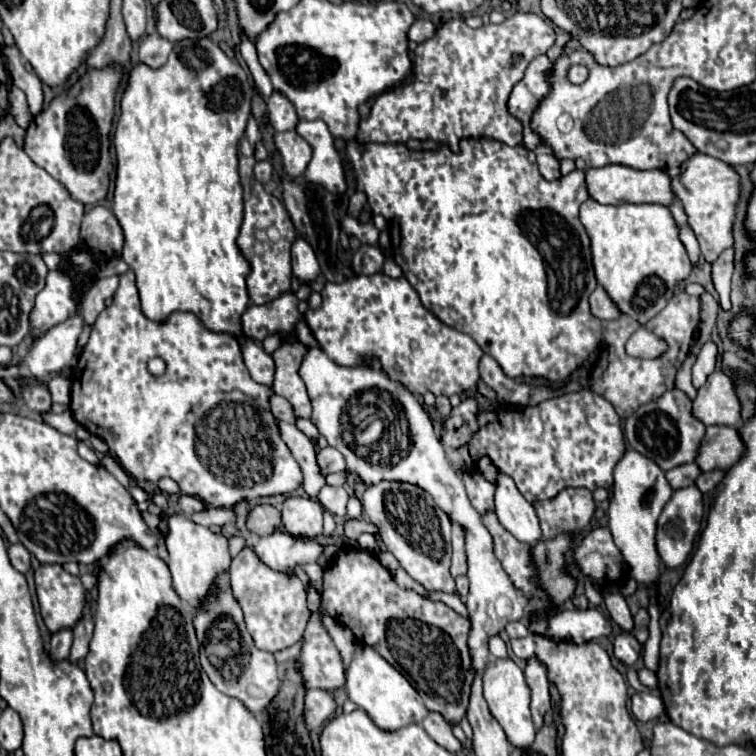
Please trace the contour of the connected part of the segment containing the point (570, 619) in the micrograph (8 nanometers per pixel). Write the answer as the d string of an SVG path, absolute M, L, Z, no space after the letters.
M563 610L549 618L549 630L545 636L553 640L571 640L587 642L613 632L611 620L605 618L599 610Z

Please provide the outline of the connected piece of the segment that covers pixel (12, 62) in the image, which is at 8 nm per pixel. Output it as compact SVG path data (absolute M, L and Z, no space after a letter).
M3 46L1 52L3 52L3 58L5 58L5 64L7 64L7 70L11 74L13 84L27 94L31 114L39 114L41 106L43 106L43 92L41 92L39 76L35 72L25 70L21 54L15 46Z

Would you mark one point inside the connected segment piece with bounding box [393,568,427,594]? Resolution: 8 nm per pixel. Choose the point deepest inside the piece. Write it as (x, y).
(401, 577)

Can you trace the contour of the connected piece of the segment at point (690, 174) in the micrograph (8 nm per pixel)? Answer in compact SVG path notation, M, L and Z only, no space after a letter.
M697 152L681 166L681 176L673 180L673 190L689 216L689 226L701 244L703 258L715 262L723 250L733 246L733 222L741 192L737 170L713 156Z

